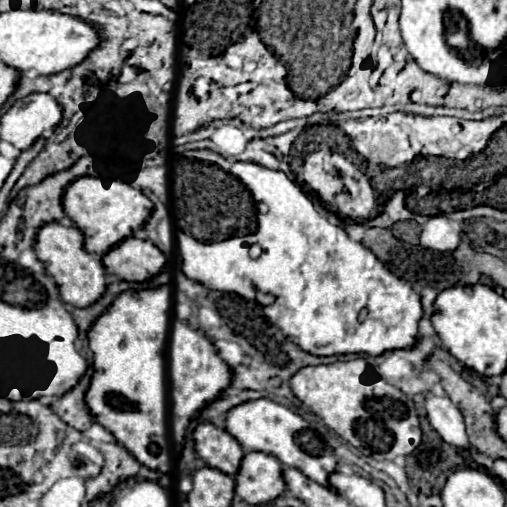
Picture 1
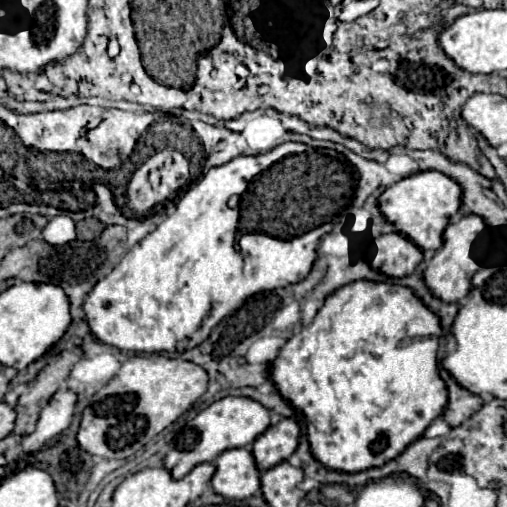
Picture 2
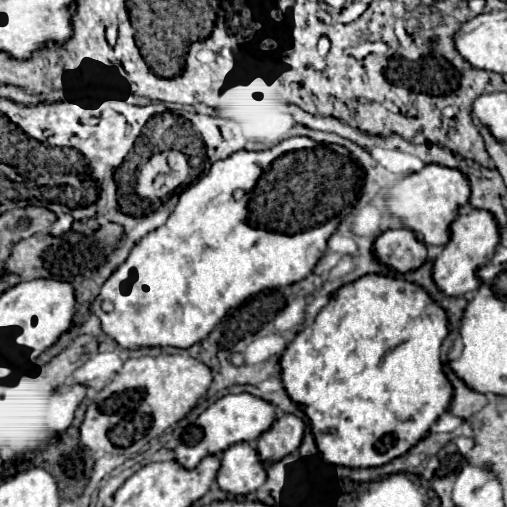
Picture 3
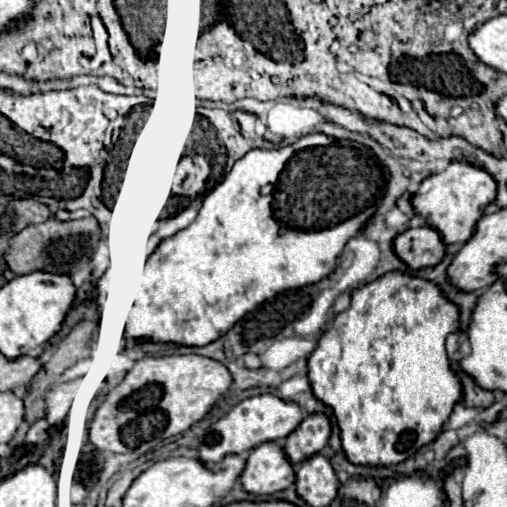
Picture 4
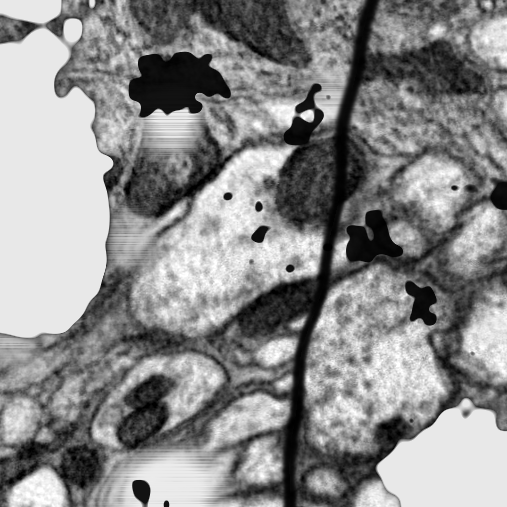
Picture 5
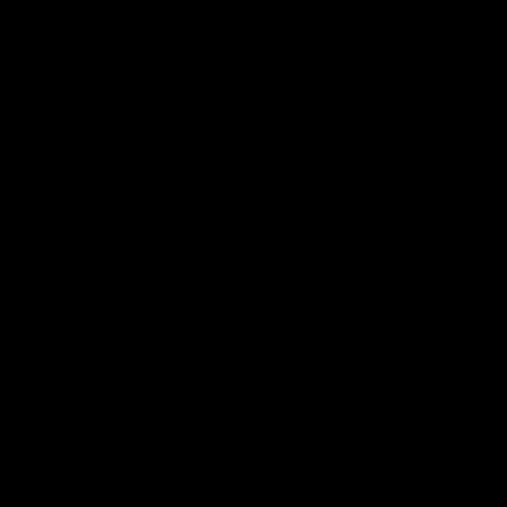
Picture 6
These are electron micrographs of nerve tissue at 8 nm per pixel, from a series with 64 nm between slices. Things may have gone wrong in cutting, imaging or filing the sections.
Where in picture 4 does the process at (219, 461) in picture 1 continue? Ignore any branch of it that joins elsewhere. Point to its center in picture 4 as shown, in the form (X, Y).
(313, 433)

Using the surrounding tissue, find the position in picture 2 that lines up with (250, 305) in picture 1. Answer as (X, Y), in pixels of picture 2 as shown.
(242, 305)

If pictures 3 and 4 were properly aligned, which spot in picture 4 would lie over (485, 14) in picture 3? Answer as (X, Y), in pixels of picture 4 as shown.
(488, 15)

